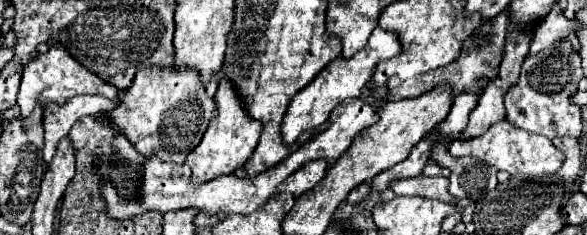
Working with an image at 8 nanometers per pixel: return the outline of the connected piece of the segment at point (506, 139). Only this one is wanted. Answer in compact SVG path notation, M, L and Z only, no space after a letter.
M498 121L484 135L474 139L454 139L450 141L448 151L454 157L470 155L494 165L496 169L508 171L510 175L522 175L522 177L542 177L548 173L556 173L564 161L564 153L558 151L550 139L518 129L510 125L510 121Z

